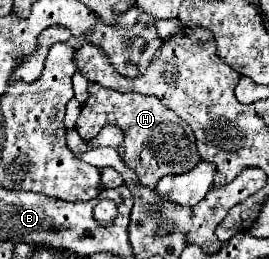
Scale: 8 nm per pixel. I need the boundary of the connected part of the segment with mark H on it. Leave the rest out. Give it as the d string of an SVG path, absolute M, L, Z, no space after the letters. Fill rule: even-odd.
M88 83L88 99L82 105L80 117L76 121L76 131L84 141L90 141L98 135L98 131L104 125L116 125L124 131L124 141L118 145L118 153L124 161L126 167L130 167L136 175L138 181L146 187L156 187L156 183L164 177L164 175L182 175L186 171L192 169L194 165L194 135L192 129L170 109L166 109L156 97L144 97L140 93L116 93L110 91L108 87L98 87L98 83Z

